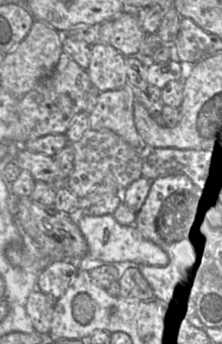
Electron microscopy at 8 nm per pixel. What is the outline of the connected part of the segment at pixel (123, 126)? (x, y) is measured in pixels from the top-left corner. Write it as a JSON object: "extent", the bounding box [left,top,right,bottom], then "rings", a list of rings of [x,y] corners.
{"extent":[88,87,143,150],"rings":[[[130,87],[101,92],[98,95],[95,108],[88,114],[90,130],[110,130],[119,135],[132,147],[140,150],[143,147],[143,142],[134,124],[134,102],[135,90]]]}

